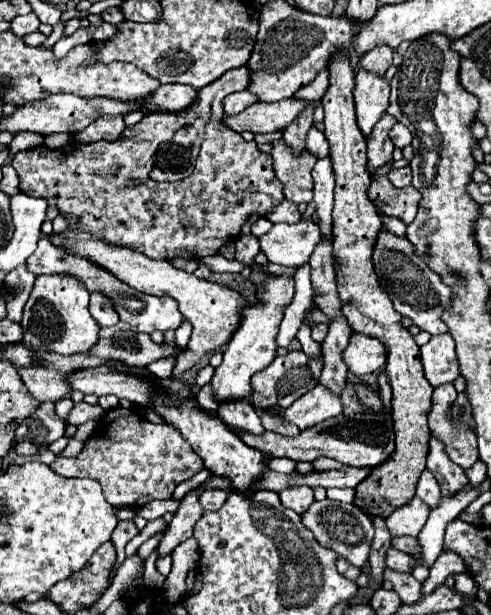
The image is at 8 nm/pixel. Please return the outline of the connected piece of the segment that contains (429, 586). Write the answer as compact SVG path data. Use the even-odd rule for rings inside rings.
M442 548L438 560L436 560L434 566L430 568L430 576L428 576L428 580L422 584L422 588L424 588L424 596L430 594L430 590L438 588L438 586L446 580L446 576L450 576L450 574L458 574L458 572L468 572L468 570L466 570L466 564L462 562L462 558L458 558L458 554L454 554L454 552L450 552L450 550Z

